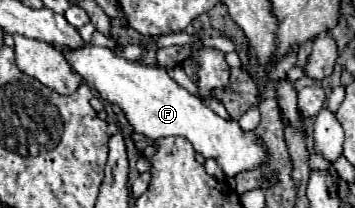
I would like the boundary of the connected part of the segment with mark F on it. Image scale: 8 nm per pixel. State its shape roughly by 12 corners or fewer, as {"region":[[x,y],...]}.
{"region":[[87,44],[63,54],[139,134],[183,136],[227,178],[267,164],[255,130]]}

